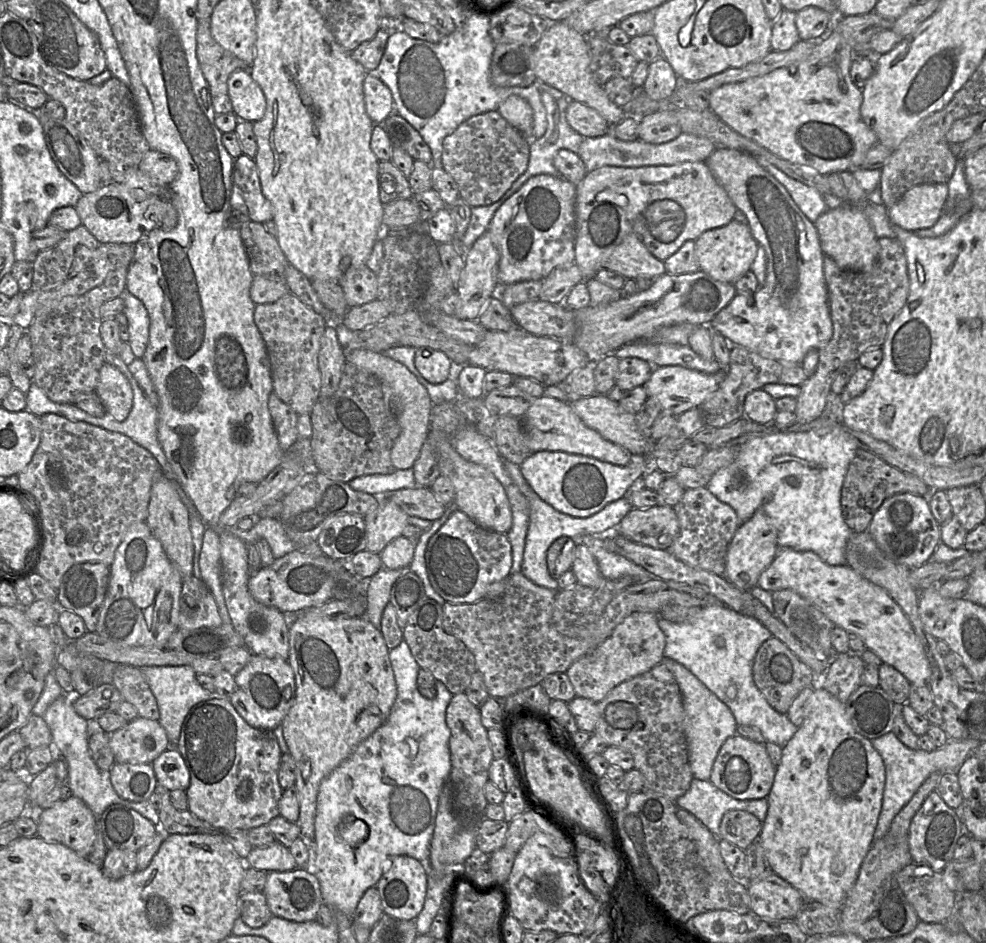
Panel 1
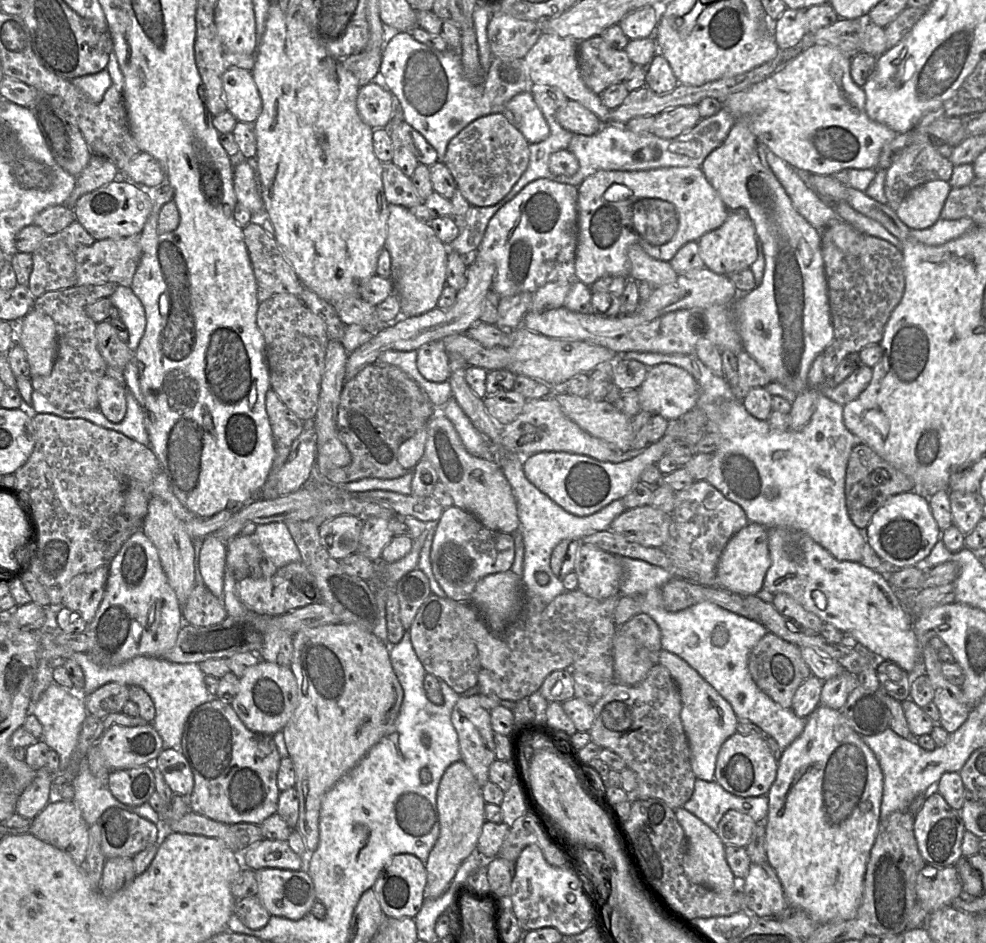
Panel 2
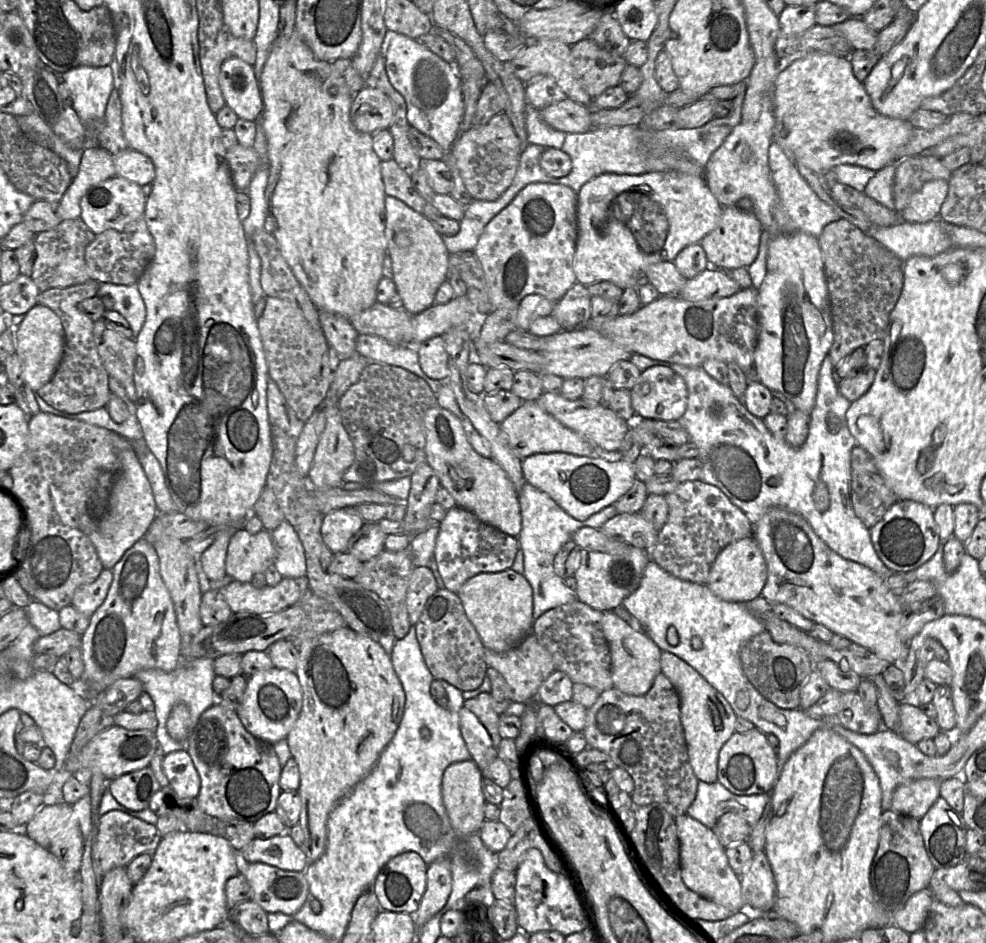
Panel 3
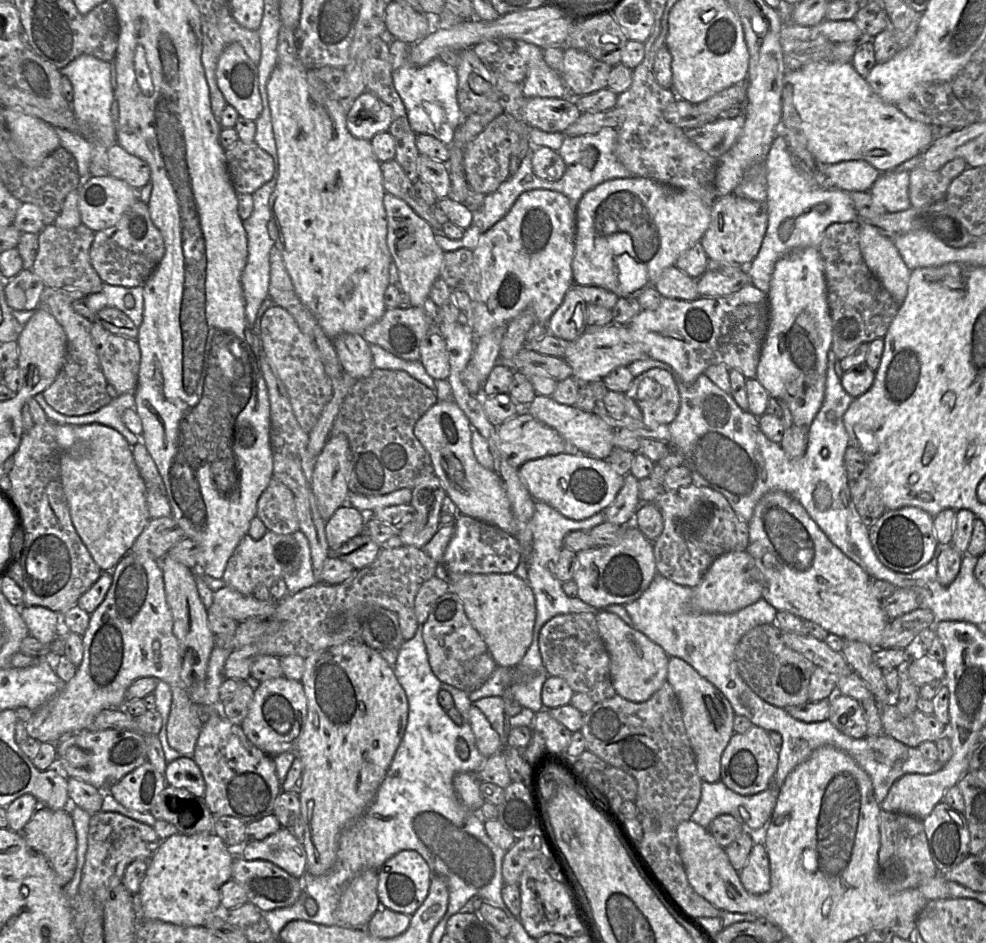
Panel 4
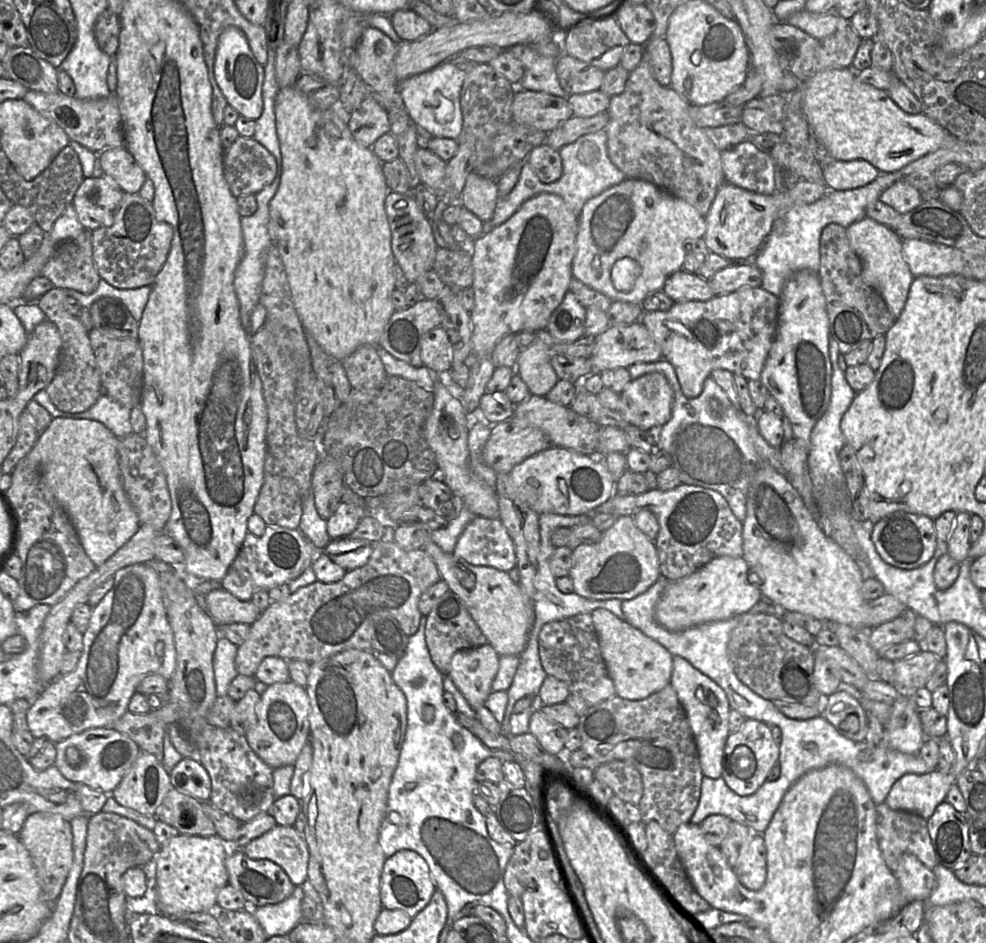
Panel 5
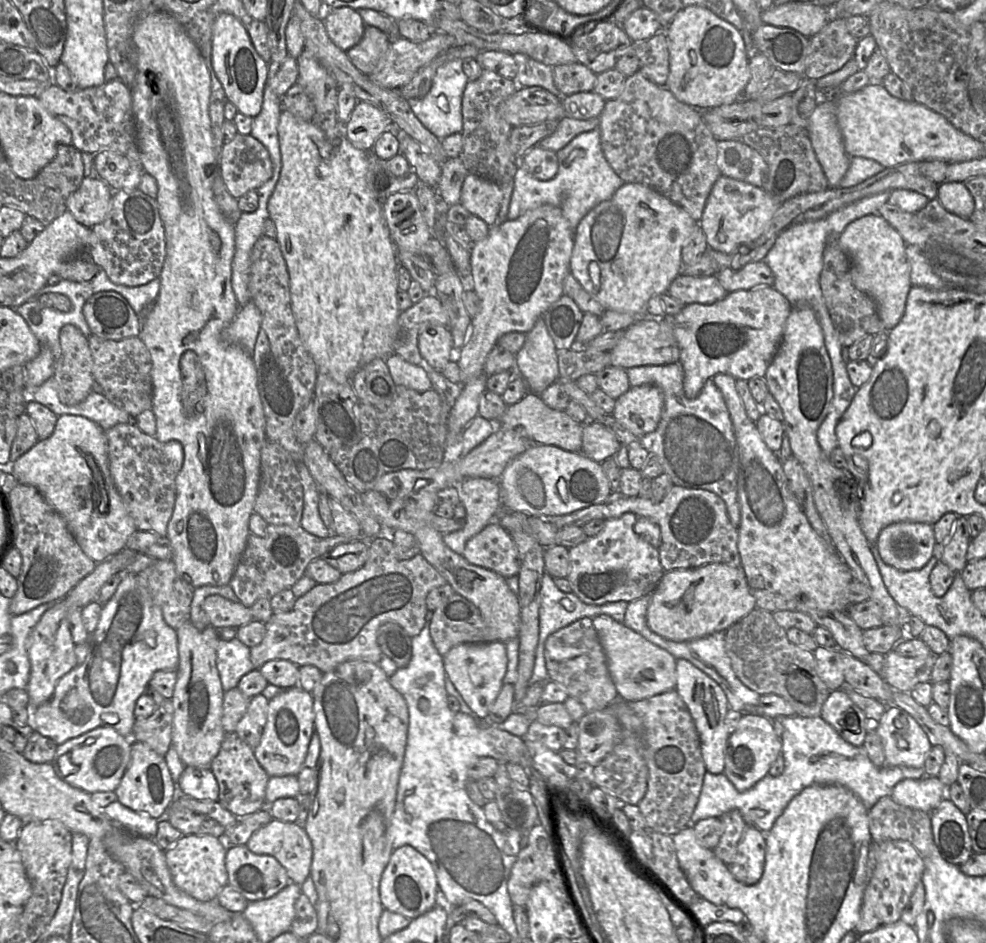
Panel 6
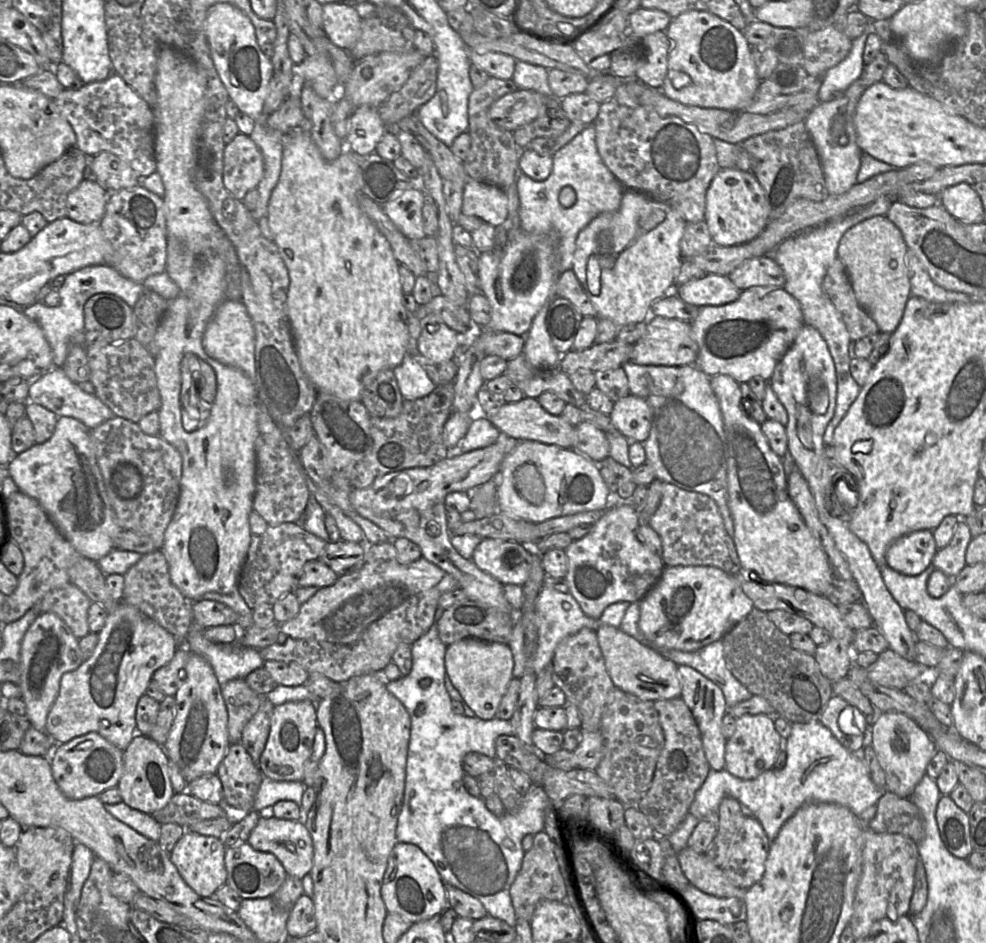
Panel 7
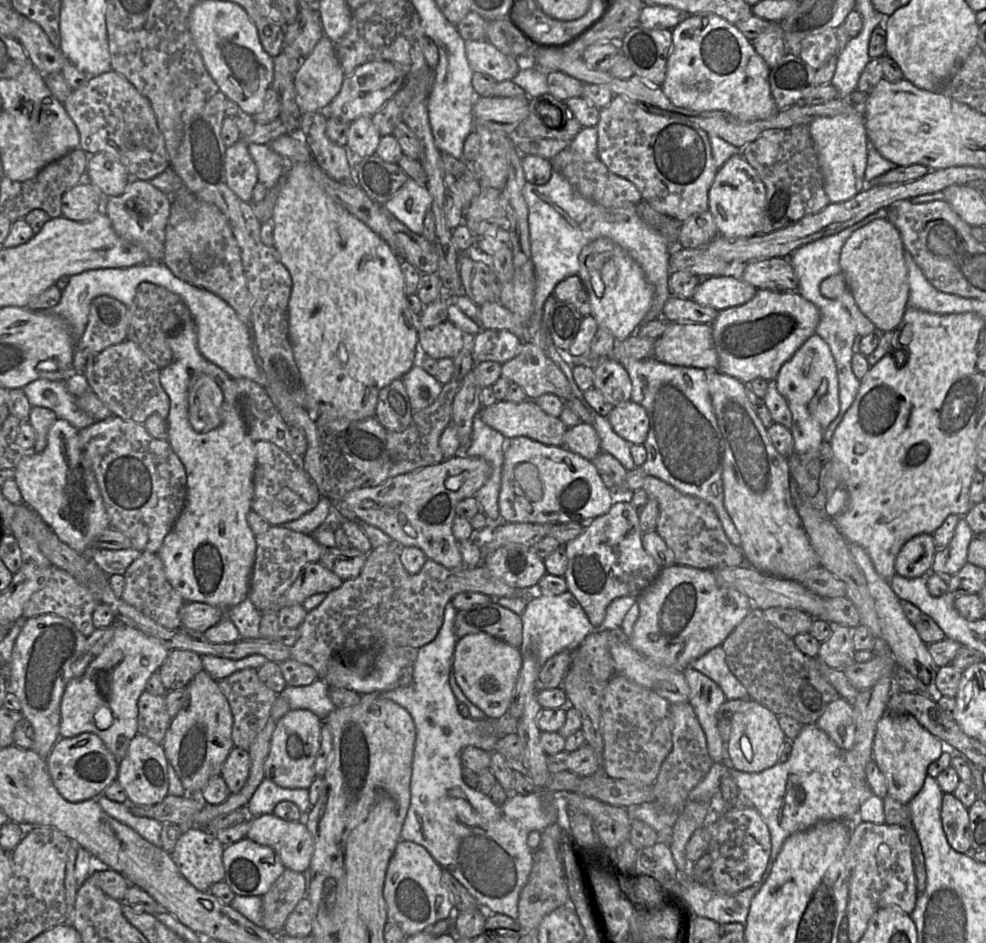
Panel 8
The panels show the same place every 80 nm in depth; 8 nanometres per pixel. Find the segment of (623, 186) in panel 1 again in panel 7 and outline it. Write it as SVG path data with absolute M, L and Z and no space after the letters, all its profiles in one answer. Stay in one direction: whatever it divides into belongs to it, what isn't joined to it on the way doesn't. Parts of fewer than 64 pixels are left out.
M625 189L618 210L595 217L578 234L571 270L575 273L598 318L607 318L619 327L649 319L652 304L672 291L682 264L680 242L686 221L670 206L650 196Z

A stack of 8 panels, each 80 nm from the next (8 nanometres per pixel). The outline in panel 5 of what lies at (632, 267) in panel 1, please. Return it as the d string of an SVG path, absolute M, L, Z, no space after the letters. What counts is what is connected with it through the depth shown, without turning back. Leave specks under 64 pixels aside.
M682 269L665 280L662 291L674 302L706 301L715 296L708 280Z

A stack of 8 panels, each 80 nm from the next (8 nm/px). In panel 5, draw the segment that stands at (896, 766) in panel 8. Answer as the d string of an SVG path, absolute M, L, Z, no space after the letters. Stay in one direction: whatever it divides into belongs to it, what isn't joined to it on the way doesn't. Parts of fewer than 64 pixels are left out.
M909 692L912 697L900 694L892 705L892 712L885 731L885 742L889 748L906 754L918 754L919 750L926 741L925 734L922 730L919 709L913 698L913 692Z

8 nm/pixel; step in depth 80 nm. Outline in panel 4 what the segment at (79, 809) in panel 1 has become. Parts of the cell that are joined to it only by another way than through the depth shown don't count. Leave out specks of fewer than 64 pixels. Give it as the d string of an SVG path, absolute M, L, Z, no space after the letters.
M39 806L24 826L21 834L28 846L47 860L55 874L57 884L64 888L74 875L77 856L76 832L70 807L69 809L53 810Z

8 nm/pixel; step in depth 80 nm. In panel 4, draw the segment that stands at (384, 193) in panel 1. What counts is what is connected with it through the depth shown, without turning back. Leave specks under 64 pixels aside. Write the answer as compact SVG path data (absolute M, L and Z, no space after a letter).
M395 159L382 162L381 171L385 191L404 200L436 232L440 233L442 224L432 213L432 208L436 206L429 206L416 194L401 165Z

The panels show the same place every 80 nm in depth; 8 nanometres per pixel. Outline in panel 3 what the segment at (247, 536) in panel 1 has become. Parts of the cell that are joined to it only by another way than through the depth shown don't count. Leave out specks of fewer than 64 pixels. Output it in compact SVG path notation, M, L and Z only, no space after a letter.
M283 521L270 533L276 549L275 567L282 578L306 576L305 550L293 526Z

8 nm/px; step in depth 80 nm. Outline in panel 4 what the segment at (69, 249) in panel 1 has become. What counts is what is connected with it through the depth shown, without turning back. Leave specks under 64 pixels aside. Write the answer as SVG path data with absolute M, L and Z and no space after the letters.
M54 223L45 226L38 234L39 248L32 271L40 277L46 288L76 289L85 295L101 292L103 281L90 260L90 248L94 237L95 232L83 223L72 229L62 229Z

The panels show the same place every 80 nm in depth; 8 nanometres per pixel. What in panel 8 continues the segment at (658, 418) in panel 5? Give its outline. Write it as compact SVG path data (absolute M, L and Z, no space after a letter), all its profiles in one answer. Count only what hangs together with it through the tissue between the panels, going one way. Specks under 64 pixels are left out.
M629 400L613 406L606 417L613 430L630 444L643 444L649 432L649 418L646 410Z

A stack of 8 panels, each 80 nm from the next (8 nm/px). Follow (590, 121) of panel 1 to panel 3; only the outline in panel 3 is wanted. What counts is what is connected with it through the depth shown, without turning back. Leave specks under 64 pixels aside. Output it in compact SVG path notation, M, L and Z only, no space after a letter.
M567 97L542 109L540 116L546 124L566 134L591 129L590 110Z

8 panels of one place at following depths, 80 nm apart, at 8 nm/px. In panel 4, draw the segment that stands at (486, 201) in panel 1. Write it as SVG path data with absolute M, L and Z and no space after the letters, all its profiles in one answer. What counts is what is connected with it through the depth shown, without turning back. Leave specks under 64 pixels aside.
M503 113L492 120L486 128L472 141L463 152L463 168L466 181L471 190L488 195L510 176L510 157L515 145L522 138L529 137L529 126L513 116Z

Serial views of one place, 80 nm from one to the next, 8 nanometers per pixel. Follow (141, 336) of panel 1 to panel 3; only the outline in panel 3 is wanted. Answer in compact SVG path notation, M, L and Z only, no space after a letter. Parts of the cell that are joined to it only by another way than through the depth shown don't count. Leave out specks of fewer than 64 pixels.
M100 283L96 297L110 297L113 300L112 309L127 320L133 339L136 339L146 319L146 307L137 285Z

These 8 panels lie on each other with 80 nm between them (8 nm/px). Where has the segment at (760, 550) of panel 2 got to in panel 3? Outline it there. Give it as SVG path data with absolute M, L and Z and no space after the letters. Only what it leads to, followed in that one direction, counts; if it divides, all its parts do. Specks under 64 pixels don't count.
M753 536L727 545L711 566L707 587L720 599L727 602L747 602L761 595L767 580L767 565L757 541Z

